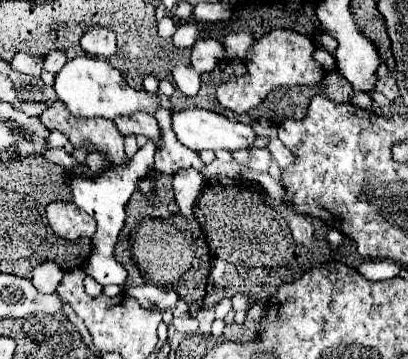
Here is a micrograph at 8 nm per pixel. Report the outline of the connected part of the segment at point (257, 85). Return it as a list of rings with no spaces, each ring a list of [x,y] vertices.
[[[284,28],[268,32],[250,48],[246,56],[248,74],[238,80],[226,82],[216,90],[220,104],[236,112],[236,108],[252,108],[252,100],[266,98],[266,94],[274,86],[296,86],[302,84],[302,80],[320,80],[324,70],[316,62],[312,62],[310,58],[312,48],[314,48],[312,40],[300,32],[284,30]]]

